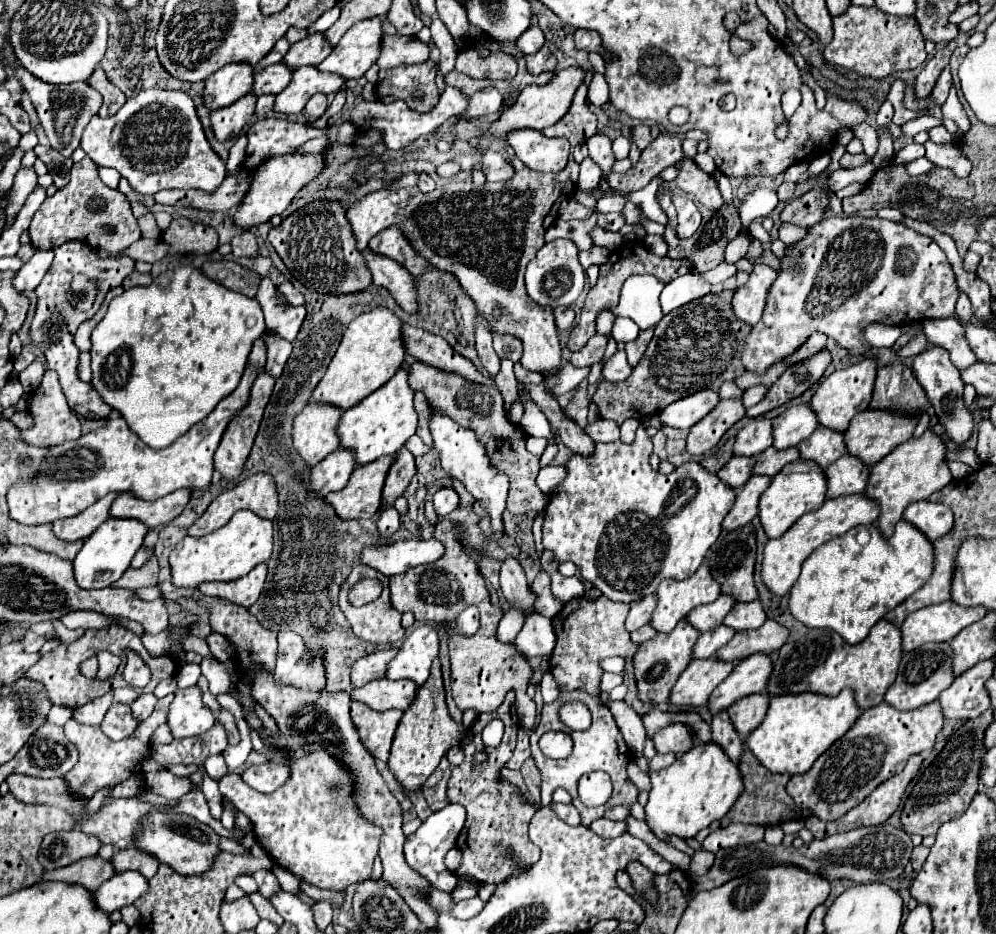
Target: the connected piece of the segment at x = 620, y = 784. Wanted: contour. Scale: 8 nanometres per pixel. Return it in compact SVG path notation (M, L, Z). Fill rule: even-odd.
M571 692L571 694L559 694L559 698L557 698L555 702L545 704L543 710L541 710L539 724L537 724L535 730L531 732L531 756L533 756L533 760L535 760L535 764L537 764L539 772L541 772L541 804L543 804L543 806L549 806L549 804L553 802L551 794L553 794L557 788L565 788L565 790L573 796L573 806L579 810L583 826L589 826L593 820L601 818L607 808L613 808L613 806L617 806L617 804L629 808L633 802L637 802L637 788L635 788L635 784L627 778L627 764L633 760L633 754L627 750L625 740L623 740L623 736L621 736L621 732L619 732L619 728L617 728L617 724L615 724L615 720L613 720L609 708L599 702L599 694L583 694L583 692L577 692L577 694L575 694L575 692ZM569 700L581 700L583 704L589 706L589 710L591 710L591 714L593 714L593 722L591 722L591 726L589 726L587 730L583 730L583 732L569 730L569 728L565 728L565 724L559 720L559 716L557 716L559 706L561 706L563 702L569 702ZM549 730L563 730L565 734L569 734L569 736L573 738L573 752L571 752L567 758L563 758L563 760L551 760L551 758L547 758L547 756L539 750L539 738L541 738L545 732L549 732ZM595 770L603 770L603 772L607 772L607 774L611 776L613 794L611 794L611 798L607 800L605 806L589 808L589 806L585 806L585 804L579 800L579 796L577 796L577 782L579 782L579 778L581 778L583 774L589 774L589 772L595 772Z

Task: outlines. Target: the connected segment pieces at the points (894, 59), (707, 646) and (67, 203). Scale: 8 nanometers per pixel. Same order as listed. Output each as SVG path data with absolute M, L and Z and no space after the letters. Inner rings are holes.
M849 8L847 14L833 18L833 30L835 36L823 52L825 60L859 74L869 74L875 80L885 80L895 72L915 70L927 58L915 18L897 18L879 8Z
M719 626L707 634L701 634L699 640L695 642L695 648L693 648L693 658L711 658L721 646L725 646L731 638L733 638L733 630L727 628L727 626Z
M85 156L81 162L73 164L71 182L47 198L37 210L29 226L29 236L31 244L39 250L51 250L69 240L79 240L95 250L105 250L117 256L121 250L129 248L135 240L141 238L141 230L137 218L131 212L127 196L105 186L97 174L95 162ZM105 226L111 226L111 232L105 232Z

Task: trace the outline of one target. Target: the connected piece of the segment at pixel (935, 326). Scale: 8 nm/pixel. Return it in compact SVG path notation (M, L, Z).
M957 318L945 320L925 320L923 332L933 346L941 346L951 354L951 362L961 371L971 364L977 364L979 358L973 354L965 330Z

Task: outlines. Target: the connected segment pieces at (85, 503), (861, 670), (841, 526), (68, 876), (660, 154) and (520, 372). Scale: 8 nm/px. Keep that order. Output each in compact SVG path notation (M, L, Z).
M259 338L253 342L253 350L249 354L249 362L237 390L223 398L223 402L219 402L219 406L207 418L203 418L203 422L197 422L187 434L179 436L167 448L149 448L137 434L127 428L125 420L115 410L101 428L83 434L79 440L49 448L37 468L35 478L19 480L9 488L7 504L11 520L25 526L37 526L71 518L109 492L129 492L141 500L157 500L179 488L207 488L213 474L213 454L219 446L223 430L227 428L229 420L239 410L243 410L243 406L247 406L251 384L257 378L257 370L265 366L265 358L265 342Z
M879 620L869 636L855 646L843 642L843 638L831 630L809 630L797 642L787 642L777 650L765 692L769 696L801 692L835 696L849 686L855 692L857 706L869 710L883 700L887 688L895 682L901 656L901 630L887 620Z
M855 494L855 496L841 496L841 498L833 498L827 500L821 508L803 514L781 538L769 540L765 544L763 550L763 562L761 562L761 580L763 584L769 588L771 594L775 596L785 596L791 586L795 584L795 580L799 578L801 572L801 564L805 562L805 558L821 544L849 532L855 526L867 526L867 524L875 524L879 516L879 504L871 502L867 496L863 494Z
M93 856L93 858L83 858L67 868L59 868L59 870L51 870L51 872L43 872L43 882L49 880L57 880L57 882L67 882L67 884L79 884L85 890L95 892L105 880L109 880L115 874L111 862Z
M661 132L655 142L641 152L639 162L629 168L623 174L607 174L607 184L617 192L617 194L629 194L639 190L639 186L645 186L657 172L663 168L671 166L671 158L683 158L681 144L685 136L673 136Z
M515 362L515 376L517 376L517 382L521 382L521 384L539 384L539 382L543 382L543 374L525 370L521 366L521 362Z

